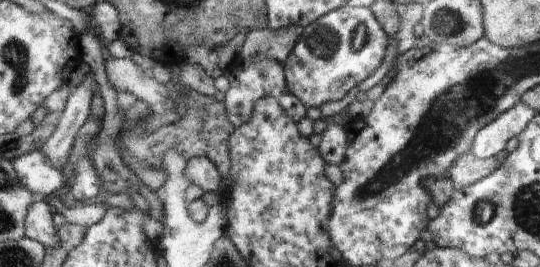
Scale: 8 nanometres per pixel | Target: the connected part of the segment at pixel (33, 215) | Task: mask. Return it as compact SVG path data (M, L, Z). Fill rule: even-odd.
M37 199L36 203L32 204L24 223L27 238L36 240L43 247L62 246L53 223L50 204L45 199Z

